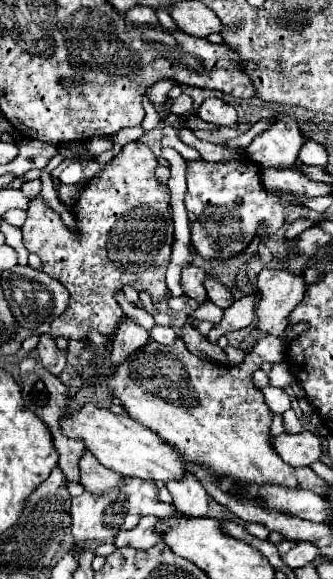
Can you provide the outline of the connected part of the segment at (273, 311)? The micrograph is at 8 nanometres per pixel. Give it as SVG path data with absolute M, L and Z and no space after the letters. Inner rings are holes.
M264 268L258 274L258 290L262 294L256 306L258 332L274 332L282 338L288 326L288 316L304 298L306 288L308 284L304 282L304 276L286 270Z

